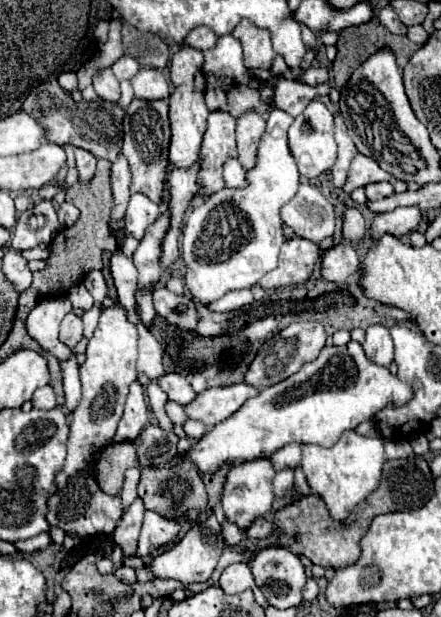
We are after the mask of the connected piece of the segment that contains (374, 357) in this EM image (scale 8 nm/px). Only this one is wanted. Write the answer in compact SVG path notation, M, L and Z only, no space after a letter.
M381 324L369 326L367 338L363 342L363 350L371 362L389 368L389 364L393 362L393 340L389 334L389 328Z

